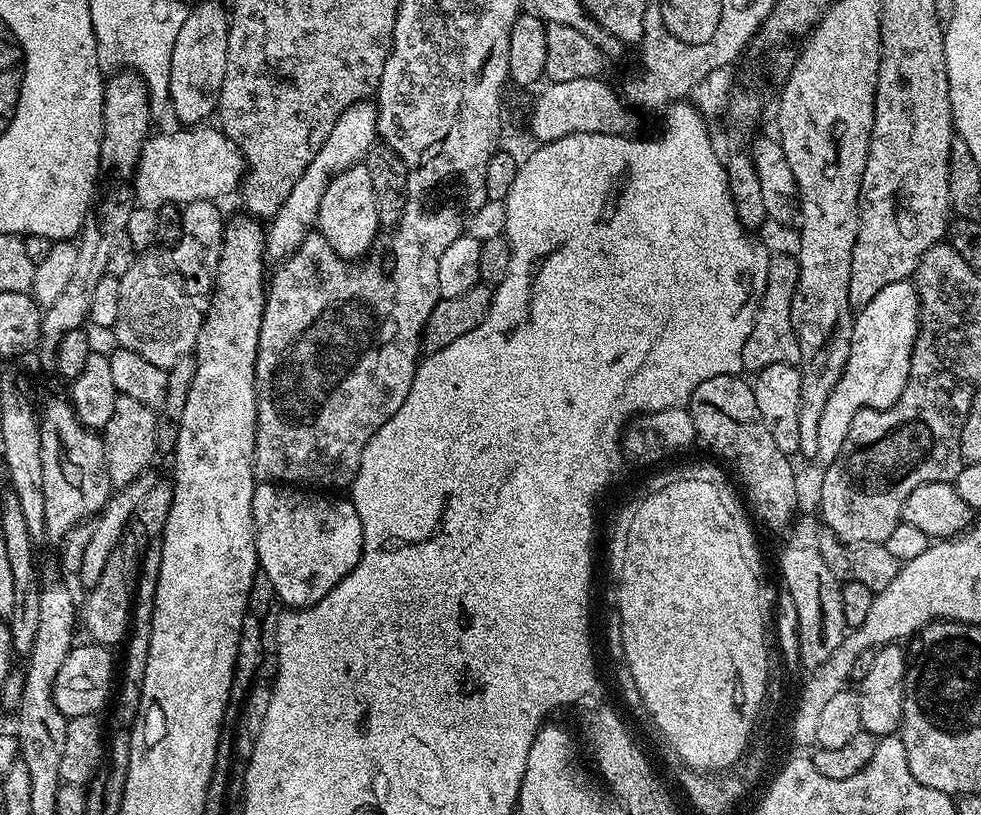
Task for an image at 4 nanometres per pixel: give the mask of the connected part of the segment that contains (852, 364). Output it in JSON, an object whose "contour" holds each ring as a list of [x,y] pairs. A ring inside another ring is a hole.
{"contour":[[[911,279],[890,282],[864,307],[855,313],[850,324],[850,354],[838,386],[822,410],[822,422],[818,422],[818,450],[816,456],[821,465],[827,466],[838,458],[842,442],[854,422],[854,414],[863,408],[883,410],[902,394],[910,375],[912,351],[920,334],[921,295]]]}

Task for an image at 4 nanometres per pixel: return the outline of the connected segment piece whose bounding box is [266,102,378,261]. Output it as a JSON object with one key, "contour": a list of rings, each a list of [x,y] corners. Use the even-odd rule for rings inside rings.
{"contour":[[[361,102],[354,107],[347,108],[338,118],[330,138],[314,154],[314,162],[306,166],[306,174],[294,182],[294,190],[290,190],[290,198],[271,217],[266,228],[266,252],[269,257],[283,261],[299,251],[300,244],[313,231],[320,215],[320,207],[331,187],[332,181],[348,168],[357,167],[361,162],[367,161],[369,152],[377,147],[378,133],[376,131],[376,105],[372,102]]]}

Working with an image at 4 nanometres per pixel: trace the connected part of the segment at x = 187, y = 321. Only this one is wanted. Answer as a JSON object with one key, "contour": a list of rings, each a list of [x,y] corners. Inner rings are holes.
{"contour":[[[137,262],[120,277],[115,343],[140,354],[154,366],[170,369],[178,358],[189,355],[195,349],[202,323],[202,312],[196,309],[196,304],[197,301],[189,296],[175,275],[167,276],[156,264]]]}

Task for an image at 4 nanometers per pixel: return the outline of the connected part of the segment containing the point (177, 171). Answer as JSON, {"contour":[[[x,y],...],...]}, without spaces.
{"contour":[[[200,126],[193,130],[180,130],[184,132],[164,132],[161,136],[156,134],[149,135],[148,139],[144,141],[144,145],[140,150],[140,156],[136,159],[136,167],[134,169],[134,200],[141,208],[155,208],[158,204],[175,204],[183,206],[190,202],[198,202],[199,200],[214,200],[217,202],[223,201],[223,196],[228,196],[237,191],[242,183],[242,175],[246,170],[246,165],[240,151],[236,149],[236,144],[229,140],[224,135],[223,131],[217,130],[215,127],[208,128],[209,126]]]}

